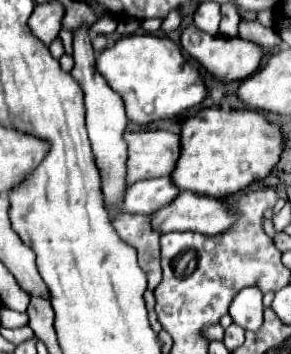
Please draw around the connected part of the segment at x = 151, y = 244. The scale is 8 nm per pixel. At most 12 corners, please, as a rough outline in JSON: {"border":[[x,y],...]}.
{"border":[[118,214],[114,230],[136,248],[148,290],[162,280],[160,234],[150,216]]}

